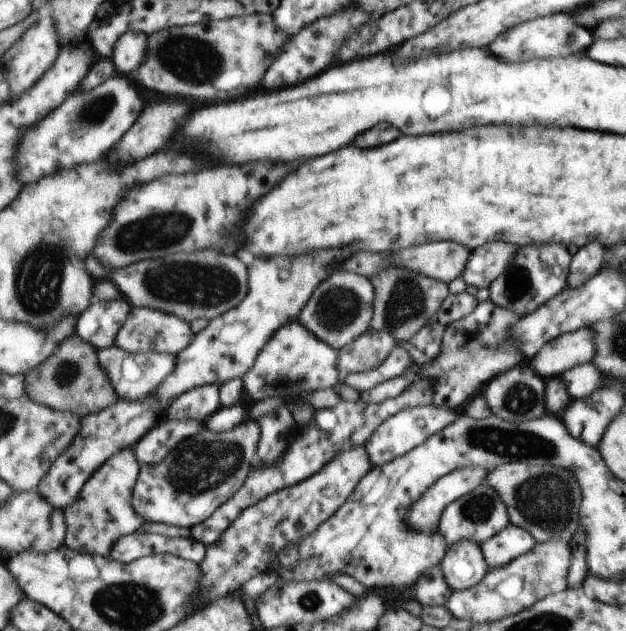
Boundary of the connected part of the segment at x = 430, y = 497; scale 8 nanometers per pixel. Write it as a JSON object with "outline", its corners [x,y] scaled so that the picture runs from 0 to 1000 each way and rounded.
{"outline":[[[746,740],[725,745],[703,758],[655,807],[655,832],[668,842],[690,845],[700,840],[701,826],[714,802],[775,765],[781,745]]]}

